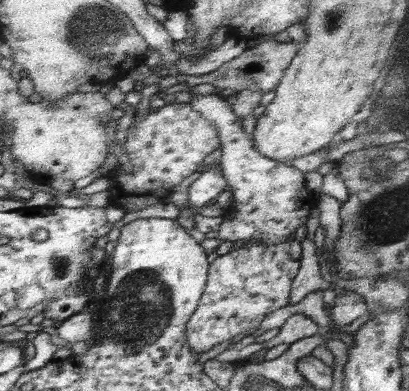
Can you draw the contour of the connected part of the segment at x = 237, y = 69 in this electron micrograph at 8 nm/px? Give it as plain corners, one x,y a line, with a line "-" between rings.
266,40
252,49
247,49
242,56
236,57
236,60
222,65
218,71
212,71
212,73
208,73
204,77
186,75
186,79
188,79
190,85
210,84
219,91
230,89
232,94
242,93
242,91
246,91
250,87
260,87
260,91
265,94
276,89
283,81
285,72
290,68
301,47
302,45
295,41

